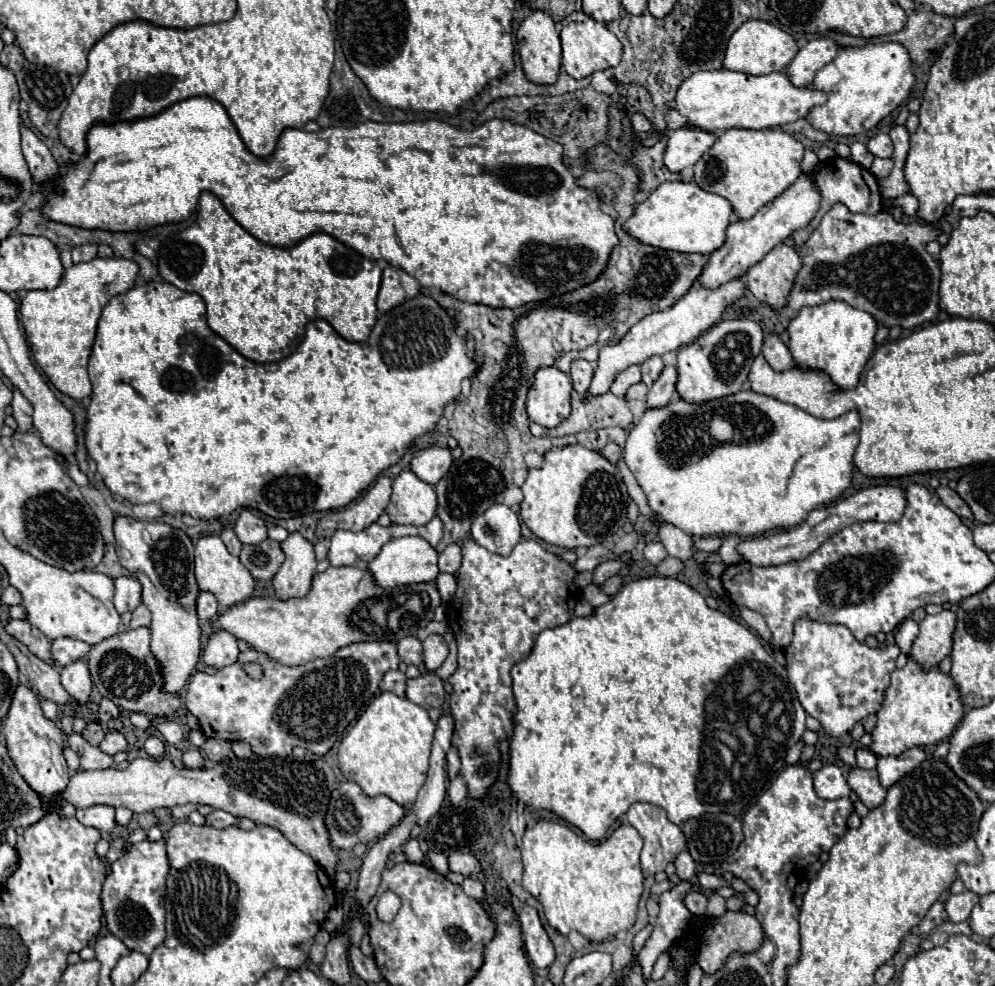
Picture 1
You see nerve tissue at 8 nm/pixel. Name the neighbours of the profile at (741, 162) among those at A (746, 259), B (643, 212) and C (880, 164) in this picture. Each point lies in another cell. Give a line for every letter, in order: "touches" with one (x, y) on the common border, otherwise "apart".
A: touches (769, 201)
B: touches (715, 193)
C: apart

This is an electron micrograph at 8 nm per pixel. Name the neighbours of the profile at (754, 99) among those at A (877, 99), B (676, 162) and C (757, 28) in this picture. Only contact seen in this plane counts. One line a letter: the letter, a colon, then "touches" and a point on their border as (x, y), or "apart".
A: touches (820, 103)
B: touches (700, 128)
C: touches (750, 73)

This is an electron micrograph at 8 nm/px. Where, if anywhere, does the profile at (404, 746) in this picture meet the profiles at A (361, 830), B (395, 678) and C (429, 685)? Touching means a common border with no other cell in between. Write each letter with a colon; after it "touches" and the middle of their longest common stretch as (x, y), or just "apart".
A: touches (375, 795)
B: touches (393, 693)
C: touches (416, 703)

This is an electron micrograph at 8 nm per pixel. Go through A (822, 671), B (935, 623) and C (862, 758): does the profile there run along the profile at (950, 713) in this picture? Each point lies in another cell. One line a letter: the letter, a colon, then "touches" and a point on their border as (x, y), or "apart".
A: touches (885, 689)
B: touches (921, 666)
C: touches (871, 751)

